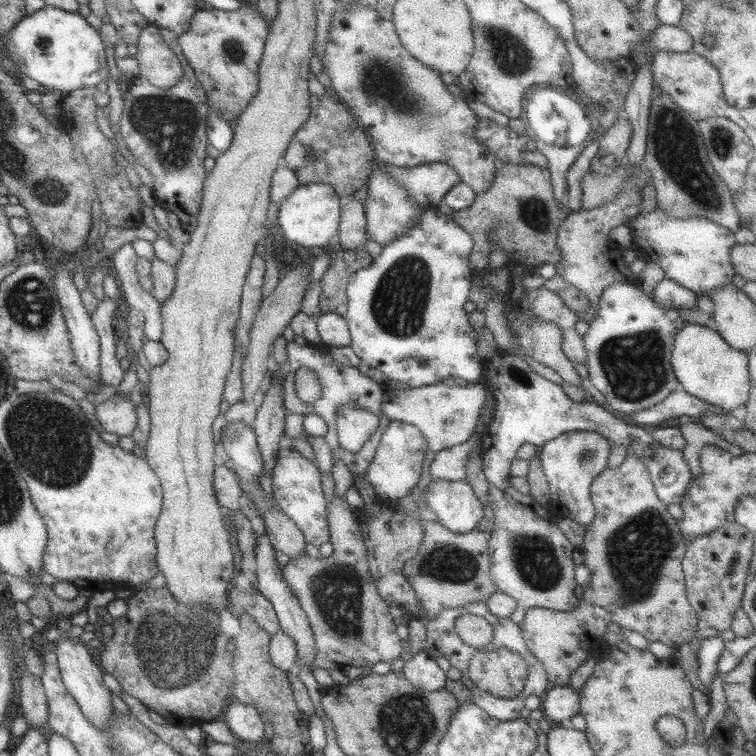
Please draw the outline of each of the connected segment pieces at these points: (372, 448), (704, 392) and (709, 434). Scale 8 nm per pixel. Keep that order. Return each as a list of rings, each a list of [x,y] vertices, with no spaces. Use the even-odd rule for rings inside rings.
[[[289,341],[285,344],[285,351],[287,351],[287,356],[285,365],[281,367],[281,373],[283,373],[281,384],[282,402],[286,414],[305,415],[311,412],[321,417],[327,424],[328,430],[323,439],[330,449],[331,464],[339,459],[343,465],[347,465],[347,469],[351,471],[352,476],[365,476],[367,467],[374,457],[380,436],[390,422],[389,418],[383,416],[381,412],[381,400],[383,400],[383,397],[381,397],[383,396],[381,384],[367,376],[363,376],[357,371],[357,367],[346,366],[343,362],[342,364],[338,363],[328,352],[315,350],[315,348],[310,348],[306,344],[299,345]],[[344,402],[356,402],[367,411],[371,411],[381,418],[379,428],[371,434],[364,446],[355,453],[342,449],[337,441],[336,410],[337,405]]]
[[[685,323],[677,330],[673,335],[671,366],[687,394],[717,407],[717,410],[721,407],[721,411],[729,413],[747,402],[751,383],[747,355],[730,347],[717,331],[705,325]]]
[[[693,419],[689,424],[681,424],[679,426],[680,433],[685,439],[685,446],[681,452],[691,476],[697,477],[701,474],[699,451],[701,447],[709,444],[717,445],[719,448],[730,452],[733,456],[739,456],[743,451],[737,445],[727,442],[718,434],[702,426],[696,419]]]

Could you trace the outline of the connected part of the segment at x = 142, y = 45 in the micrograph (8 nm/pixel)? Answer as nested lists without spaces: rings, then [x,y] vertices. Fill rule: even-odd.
[[[153,24],[141,29],[134,54],[139,74],[158,89],[175,86],[183,74],[183,68],[171,47],[163,42],[159,28]]]

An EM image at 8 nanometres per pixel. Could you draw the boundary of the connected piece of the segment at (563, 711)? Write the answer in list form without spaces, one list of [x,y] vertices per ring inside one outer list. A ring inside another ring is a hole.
[[[569,685],[551,686],[541,700],[543,714],[555,722],[569,720],[580,710],[578,694]]]

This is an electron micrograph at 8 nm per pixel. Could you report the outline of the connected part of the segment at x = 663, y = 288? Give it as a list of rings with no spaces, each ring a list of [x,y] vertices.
[[[663,278],[656,288],[653,288],[652,296],[649,298],[658,308],[688,310],[696,308],[695,297],[696,294],[691,290],[679,286],[669,278]]]

